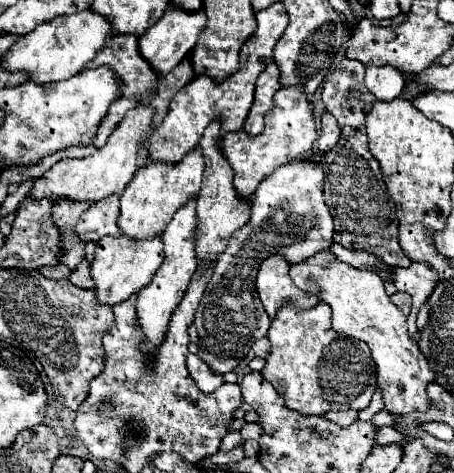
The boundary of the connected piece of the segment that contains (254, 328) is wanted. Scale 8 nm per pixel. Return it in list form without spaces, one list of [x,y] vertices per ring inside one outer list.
[[[314,151],[314,161],[292,161],[268,175],[258,185],[250,203],[250,221],[230,237],[226,251],[216,259],[212,279],[196,309],[194,323],[200,337],[198,357],[218,373],[234,371],[250,353],[254,339],[262,339],[268,333],[270,319],[256,291],[260,263],[268,255],[282,255],[290,265],[296,265],[332,245],[334,221],[324,203],[324,173],[316,161],[320,155],[324,153]]]

